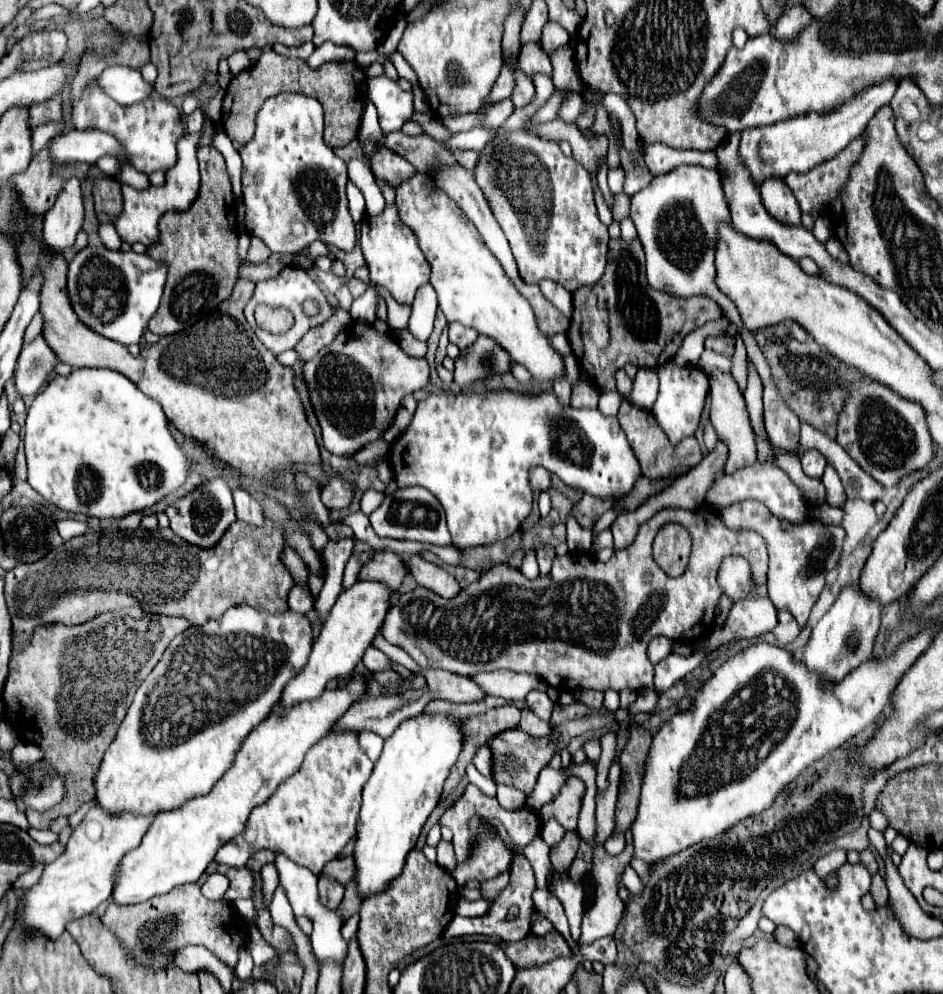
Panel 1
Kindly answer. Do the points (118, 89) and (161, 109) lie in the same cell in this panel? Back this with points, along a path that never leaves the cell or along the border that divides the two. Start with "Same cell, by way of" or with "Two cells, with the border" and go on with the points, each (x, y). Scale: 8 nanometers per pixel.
Two cells, with the border (97, 80), (97, 85), (100, 85), (101, 89), (110, 98), (113, 98), (113, 101), (121, 105), (132, 105), (142, 102), (154, 93)

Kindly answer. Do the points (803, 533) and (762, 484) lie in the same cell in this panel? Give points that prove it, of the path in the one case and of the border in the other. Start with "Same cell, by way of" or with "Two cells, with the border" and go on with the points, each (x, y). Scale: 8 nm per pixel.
Two cells, with the border (717, 507), (731, 506), (744, 500), (757, 500), (765, 504), (774, 516), (788, 522), (804, 523), (809, 522), (811, 519)

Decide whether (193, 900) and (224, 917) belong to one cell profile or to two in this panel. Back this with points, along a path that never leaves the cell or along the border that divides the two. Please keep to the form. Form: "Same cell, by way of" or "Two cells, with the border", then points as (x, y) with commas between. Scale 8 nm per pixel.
Same cell, by way of (202, 921)

